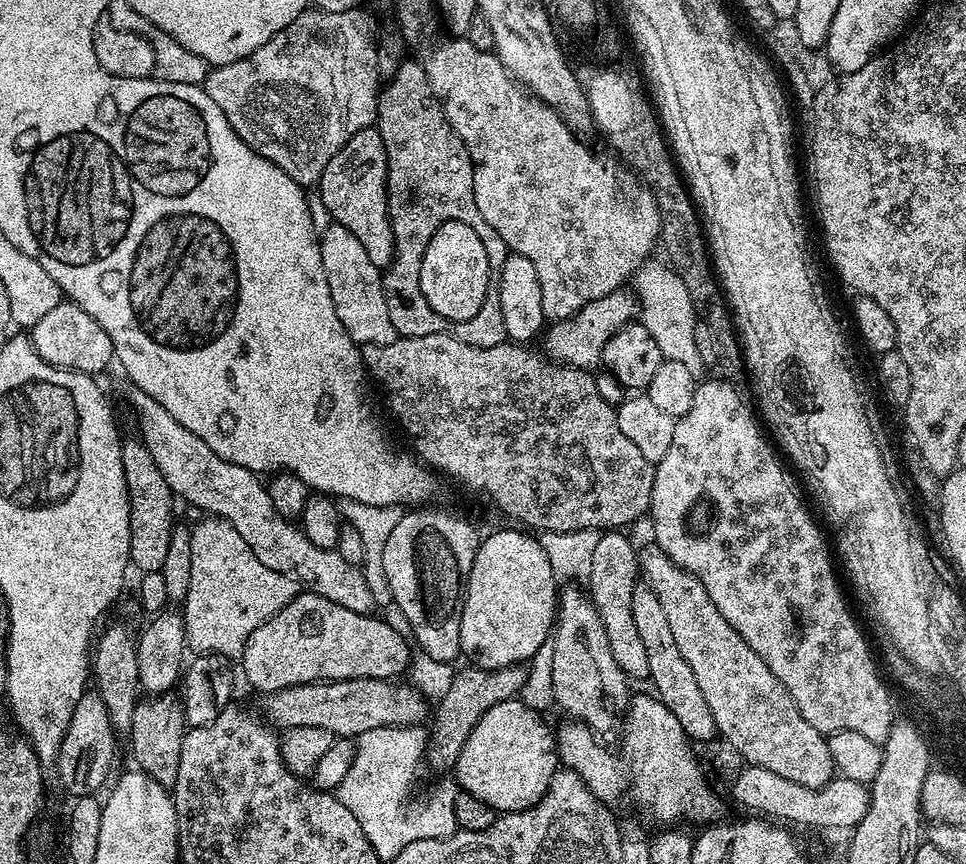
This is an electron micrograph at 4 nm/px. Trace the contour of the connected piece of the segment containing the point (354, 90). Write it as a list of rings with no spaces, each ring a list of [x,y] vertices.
[[[306,10],[290,22],[266,46],[258,46],[245,60],[213,67],[202,85],[206,94],[222,106],[226,122],[262,158],[274,162],[294,182],[302,186],[317,183],[326,170],[326,162],[358,134],[358,130],[373,127],[376,101],[382,87],[382,77],[376,68],[378,32],[372,29],[373,17],[364,10],[351,12],[321,12]]]

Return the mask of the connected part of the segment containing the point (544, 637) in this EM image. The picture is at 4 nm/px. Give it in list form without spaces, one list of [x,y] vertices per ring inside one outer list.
[[[524,530],[516,531],[520,532],[492,532],[485,540],[483,537],[476,545],[476,557],[464,589],[464,608],[460,611],[460,651],[465,657],[468,655],[472,659],[469,661],[477,668],[505,668],[515,664],[523,665],[525,662],[531,661],[532,656],[541,646],[549,643],[554,631],[558,611],[558,581],[555,574],[552,573],[550,558],[546,558],[546,550],[542,550],[540,541],[535,535]]]

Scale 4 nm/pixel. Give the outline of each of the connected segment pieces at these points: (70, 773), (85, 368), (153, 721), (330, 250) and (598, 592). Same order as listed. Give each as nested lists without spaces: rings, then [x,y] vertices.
[[[94,690],[85,691],[83,698],[74,706],[70,726],[60,743],[60,752],[54,761],[54,769],[60,775],[60,784],[69,792],[69,797],[90,796],[99,793],[104,783],[109,783],[112,772],[112,759],[116,756],[118,733],[112,727],[110,714],[102,698]]]
[[[61,302],[58,306],[54,306],[54,310],[49,310],[43,318],[38,318],[38,322],[30,329],[30,339],[36,353],[55,368],[68,368],[71,372],[84,372],[88,376],[95,377],[96,372],[102,371],[114,360],[110,334],[106,334],[106,330],[102,330],[102,326],[98,326],[98,322],[90,318],[86,310],[82,310],[77,304],[71,302]]]
[[[152,694],[141,699],[134,710],[130,733],[135,767],[154,778],[154,782],[158,782],[163,788],[171,789],[178,778],[178,758],[182,758],[185,731],[184,706],[179,695]]]
[[[335,222],[319,237],[319,242],[330,298],[334,298],[334,310],[338,310],[338,322],[342,322],[346,334],[350,334],[350,338],[360,346],[389,344],[397,340],[394,322],[390,322],[390,310],[386,310],[381,269],[370,262],[362,242],[358,242],[346,226]]]
[[[608,530],[600,535],[586,573],[586,591],[592,597],[592,604],[602,620],[602,630],[606,632],[606,642],[610,642],[610,654],[614,654],[614,662],[618,662],[618,666],[633,681],[644,682],[650,674],[646,642],[642,642],[638,635],[634,610],[630,610],[638,583],[638,548],[624,535],[620,530]]]

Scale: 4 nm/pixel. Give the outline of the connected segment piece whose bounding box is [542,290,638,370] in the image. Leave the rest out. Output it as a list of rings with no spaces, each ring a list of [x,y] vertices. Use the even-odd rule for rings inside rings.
[[[624,290],[611,292],[606,294],[606,298],[598,298],[590,302],[581,312],[568,320],[555,321],[542,336],[545,348],[543,351],[548,359],[555,360],[557,364],[568,364],[572,368],[595,369],[595,364],[601,363],[600,355],[604,347],[617,332],[628,327],[630,321],[637,315],[637,299],[635,295],[628,293],[627,296],[626,293],[627,291]]]

